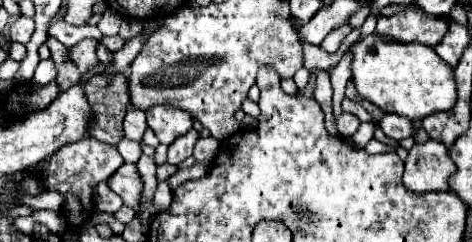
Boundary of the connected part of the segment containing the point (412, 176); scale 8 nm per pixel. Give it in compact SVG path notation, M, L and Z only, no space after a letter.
M428 140L414 144L406 158L404 186L410 192L446 192L448 176L454 174L454 162L448 156L448 148L442 142Z

